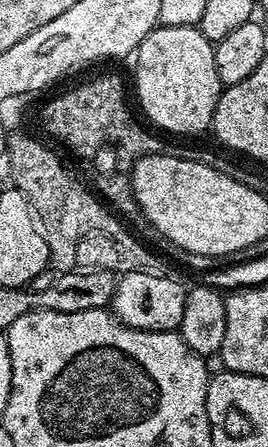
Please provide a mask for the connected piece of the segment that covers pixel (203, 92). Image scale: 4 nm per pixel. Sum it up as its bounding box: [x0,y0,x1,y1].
[134,26,222,136]

